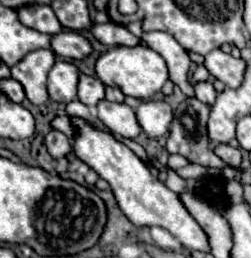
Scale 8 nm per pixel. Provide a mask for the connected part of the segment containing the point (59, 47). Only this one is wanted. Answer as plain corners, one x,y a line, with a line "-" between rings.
60,32
60,34
54,34
50,38
50,48
56,56
60,58
70,58
70,60
80,60
80,58
86,58
90,52
92,52
92,46
90,42
78,34
78,32

